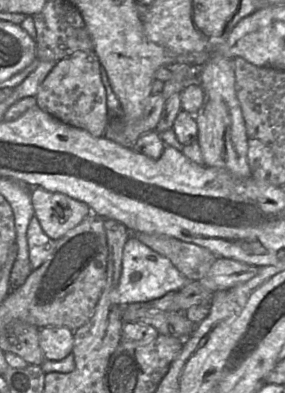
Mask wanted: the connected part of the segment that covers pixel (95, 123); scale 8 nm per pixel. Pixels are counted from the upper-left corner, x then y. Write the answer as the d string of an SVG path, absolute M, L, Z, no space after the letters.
M94 51L78 52L61 59L40 84L35 96L37 105L67 125L85 130L94 137L103 137L108 108L101 67Z

